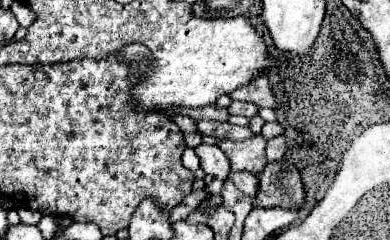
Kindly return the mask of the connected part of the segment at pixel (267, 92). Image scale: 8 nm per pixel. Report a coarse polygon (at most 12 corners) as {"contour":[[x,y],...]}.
{"contour":[[267,76],[229,94],[231,100],[273,108],[275,100]]}

